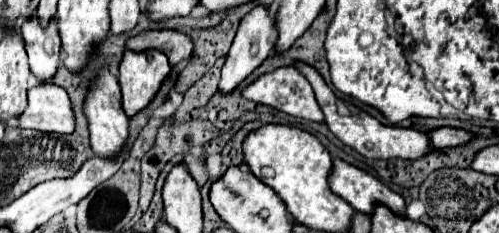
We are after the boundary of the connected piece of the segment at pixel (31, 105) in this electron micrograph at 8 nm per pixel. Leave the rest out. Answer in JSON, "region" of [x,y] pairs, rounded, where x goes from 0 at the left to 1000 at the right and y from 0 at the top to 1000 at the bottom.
{"region":[[[74,356],[54,399],[54,459],[34,502],[38,545],[94,571],[146,571],[150,511],[126,373]]]}

